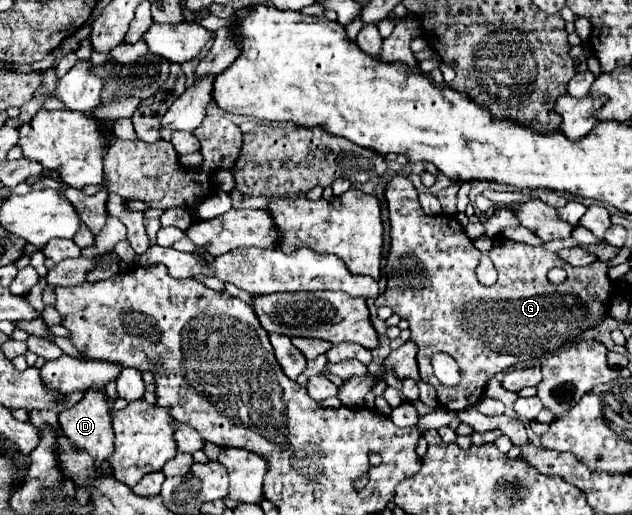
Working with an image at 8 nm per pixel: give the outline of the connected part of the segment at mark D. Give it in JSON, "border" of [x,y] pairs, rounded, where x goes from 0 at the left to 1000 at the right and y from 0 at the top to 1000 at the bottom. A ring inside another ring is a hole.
{"border":[[[139,759],[133,771],[114,790],[104,794],[92,806],[95,821],[95,841],[127,876],[136,876],[142,887],[149,887],[152,907],[158,907],[180,876],[180,837],[177,837],[177,817],[174,817],[174,790],[171,775],[161,759]]]}

